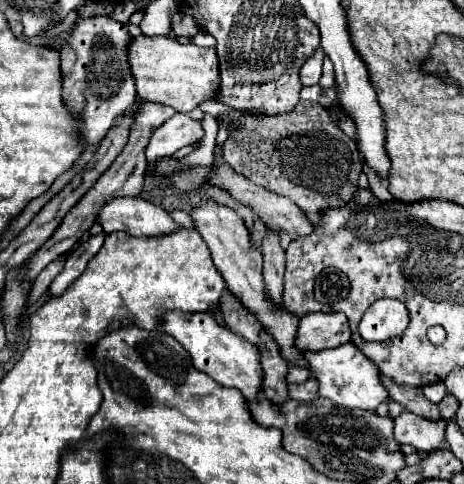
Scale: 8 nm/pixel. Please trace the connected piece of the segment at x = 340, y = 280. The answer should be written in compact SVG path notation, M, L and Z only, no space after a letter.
M331 272L321 274L315 280L315 298L321 304L335 304L339 300L345 300L343 296L349 292L349 280L343 272Z

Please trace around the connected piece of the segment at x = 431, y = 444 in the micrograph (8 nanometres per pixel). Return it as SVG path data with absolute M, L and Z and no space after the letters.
M401 412L395 418L393 434L399 444L411 444L419 452L433 452L437 448L445 448L445 422L433 424L411 412Z

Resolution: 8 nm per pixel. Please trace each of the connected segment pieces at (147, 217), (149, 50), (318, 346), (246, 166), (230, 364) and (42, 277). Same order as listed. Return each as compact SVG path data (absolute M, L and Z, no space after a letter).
M113 198L97 212L103 232L123 230L133 236L159 236L179 228L169 214L143 198Z
M135 36L129 40L129 66L133 72L137 98L159 102L177 112L191 112L203 100L215 98L219 88L219 62L215 48L181 44L167 36Z
M311 312L299 320L295 348L323 350L351 342L351 330L345 314Z
M299 100L293 112L281 116L269 118L233 112L227 116L217 116L217 122L229 128L229 138L223 146L225 162L231 164L237 172L243 172L255 184L281 196L289 196L289 200L293 200L305 212L305 216L309 216L311 224L321 222L321 210L349 204L349 200L353 198L353 192L357 190L357 178L363 168L361 154L357 152L355 142L347 138L337 124L333 124L333 118L329 116L329 112L325 112L321 104Z
M165 312L161 316L161 332L171 334L191 356L193 366L199 372L211 376L217 384L227 388L237 388L247 400L255 400L261 388L261 364L259 348L229 328L221 328L207 312L185 314L185 312Z
M67 254L59 256L59 260L53 260L53 262L51 262L51 264L37 276L37 280L33 282L31 294L29 294L29 304L37 302L37 300L41 298L41 294L49 288L49 284L53 282L53 278L61 272L61 268L63 268L63 264L65 264L65 258L67 258Z

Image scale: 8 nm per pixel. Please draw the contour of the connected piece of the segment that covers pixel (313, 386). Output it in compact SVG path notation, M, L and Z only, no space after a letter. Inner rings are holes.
M307 380L303 384L289 384L289 398L299 400L299 402L307 402L307 400L315 400L319 398L317 394L317 380Z

